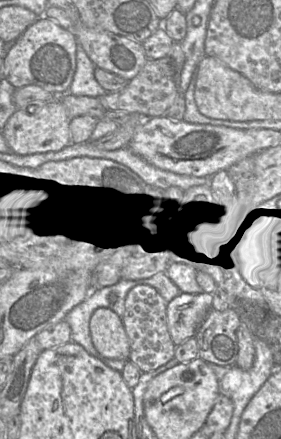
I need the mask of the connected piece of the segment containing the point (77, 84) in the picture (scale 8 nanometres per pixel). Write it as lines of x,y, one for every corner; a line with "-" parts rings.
78,43
76,49
76,70
67,93
76,97
93,98
107,94
96,81
94,72
95,65

